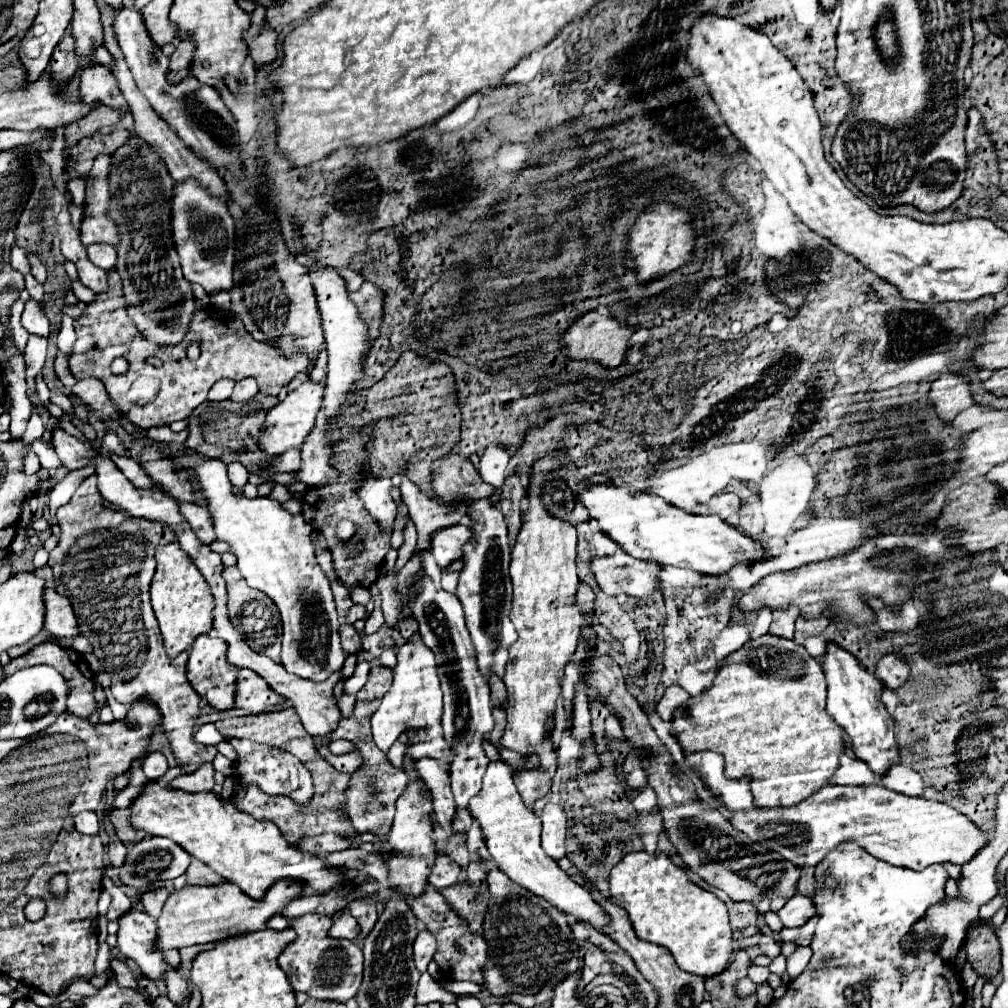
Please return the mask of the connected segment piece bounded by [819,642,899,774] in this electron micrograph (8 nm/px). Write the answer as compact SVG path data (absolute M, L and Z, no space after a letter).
M829 642L825 654L819 660L827 680L827 714L851 736L855 756L871 766L873 772L885 774L885 770L897 762L897 742L893 732L893 718L881 702L881 680L867 672L867 668L845 648Z

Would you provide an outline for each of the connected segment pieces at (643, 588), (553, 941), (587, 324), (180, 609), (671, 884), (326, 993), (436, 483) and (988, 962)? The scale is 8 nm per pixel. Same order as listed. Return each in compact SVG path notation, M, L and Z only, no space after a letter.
M617 550L613 556L595 558L591 570L595 574L595 580L599 582L599 588L605 594L627 594L631 598L641 600L655 592L661 566Z
M495 866L487 868L487 884L491 902L483 936L489 944L489 956L483 974L485 986L493 996L507 996L511 992L537 994L545 988L553 990L579 970L579 944L563 912L547 904L547 900L519 888L519 884L511 884Z
M589 310L581 318L577 318L569 326L569 330L565 332L567 354L571 358L595 360L595 362L601 362L603 366L615 368L615 366L619 366L625 360L625 356L627 356L627 344L629 344L631 336L635 334L635 330L637 330L637 326L627 326L627 324L621 324L613 316L603 316L597 310Z
M169 542L155 548L157 570L151 582L151 604L161 628L165 650L169 658L175 658L181 650L187 650L189 644L199 636L211 630L211 608L215 606L211 588L193 560L179 548L177 542Z
M629 852L609 874L611 902L627 910L635 934L653 944L665 946L681 970L699 976L713 976L727 968L733 938L725 904L711 892L693 884L685 870L675 866L667 854Z
M305 914L295 918L291 928L297 932L297 938L283 948L277 962L287 972L297 992L305 992L311 998L345 1004L359 990L363 976L363 952L361 946L353 940L329 936L331 924L331 916L325 914Z
M455 450L433 460L431 488L447 502L459 500L459 496L467 496L467 500L493 496L493 486L485 484L473 464Z
M979 918L967 928L963 950L977 974L995 978L1001 970L1001 948L989 920Z

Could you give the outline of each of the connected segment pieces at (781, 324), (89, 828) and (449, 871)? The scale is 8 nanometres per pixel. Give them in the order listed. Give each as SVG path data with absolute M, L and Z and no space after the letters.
M784 313L775 314L766 326L769 332L780 332L784 330L787 326L789 316Z
M79 812L75 816L75 828L83 834L97 834L99 832L99 818L95 812Z
M439 856L439 860L435 862L435 868L433 868L433 874L429 878L429 884L435 886L437 890L445 888L445 886L451 886L459 880L459 874L461 874L461 866L455 864L449 856Z

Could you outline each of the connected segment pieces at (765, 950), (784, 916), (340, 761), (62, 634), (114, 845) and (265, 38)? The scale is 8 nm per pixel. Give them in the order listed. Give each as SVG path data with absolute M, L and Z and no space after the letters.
M765 936L763 940L759 940L759 948L761 948L761 954L765 954L765 956L769 956L769 958L775 958L775 956L781 954L779 944L777 944L771 936Z
M795 894L781 910L779 910L779 918L781 922L785 922L785 928L799 928L799 924L803 926L811 916L815 914L815 904L811 898Z
M323 746L323 748L319 750L319 754L321 754L323 758L327 758L339 772L349 772L349 774L353 774L353 772L361 766L361 754L359 754L359 752L351 752L351 754L335 756L335 754L329 752L327 746Z
M45 588L43 602L45 602L43 630L57 638L73 638L79 634L75 614L71 612L71 602L65 596L59 596L53 588Z
M111 838L111 842L109 842L109 862L113 866L121 866L123 860L125 860L125 856L127 856L125 844L119 838Z
M267 6L255 8L251 12L251 28L245 32L245 42L249 46L255 66L265 66L277 58L277 50L275 50L277 30L269 28L269 24L265 22L265 12Z

